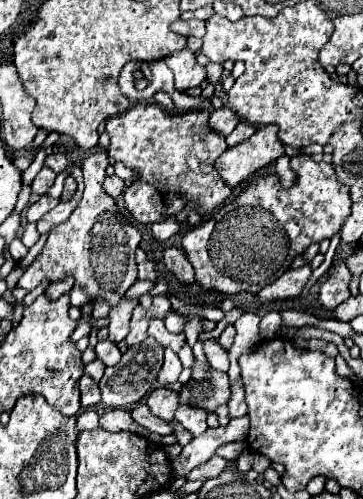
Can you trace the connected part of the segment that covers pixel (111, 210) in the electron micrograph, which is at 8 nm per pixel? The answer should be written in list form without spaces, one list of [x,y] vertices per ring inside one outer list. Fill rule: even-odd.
[[[100,147],[96,153],[84,159],[84,195],[80,205],[74,209],[68,221],[64,221],[64,225],[58,225],[48,233],[42,253],[32,265],[28,265],[18,281],[18,287],[32,291],[44,277],[48,281],[60,281],[66,275],[72,275],[76,285],[80,285],[92,299],[104,297],[108,303],[116,303],[116,299],[120,299],[120,291],[126,293],[130,285],[136,283],[134,251],[140,243],[140,231],[118,213],[114,199],[104,195],[102,183],[106,179],[106,167],[108,155]]]

